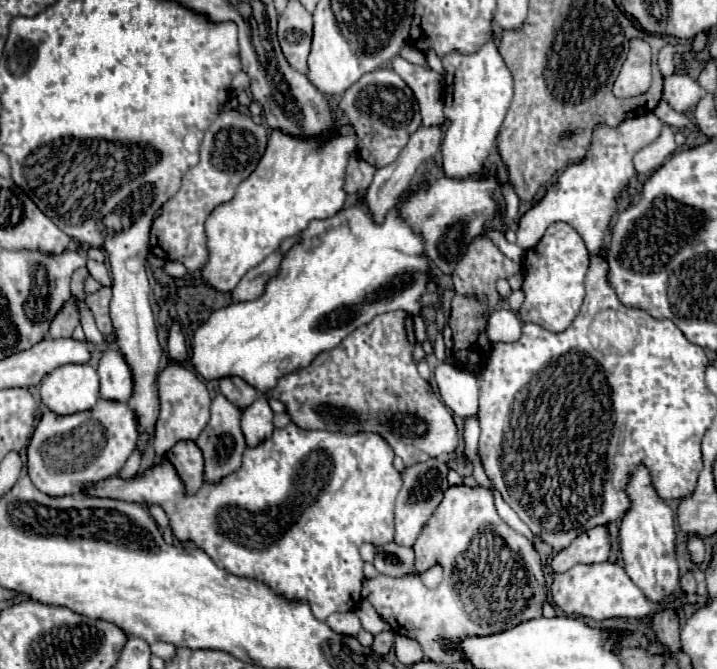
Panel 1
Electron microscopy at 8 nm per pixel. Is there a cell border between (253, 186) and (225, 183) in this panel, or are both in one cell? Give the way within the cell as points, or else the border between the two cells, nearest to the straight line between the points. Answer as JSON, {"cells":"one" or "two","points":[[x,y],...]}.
{"cells":"two","points":[[207,261],[208,250],[204,229],[207,216],[217,206],[232,200],[237,186],[253,173],[253,170],[259,164],[267,149],[269,131]]}

